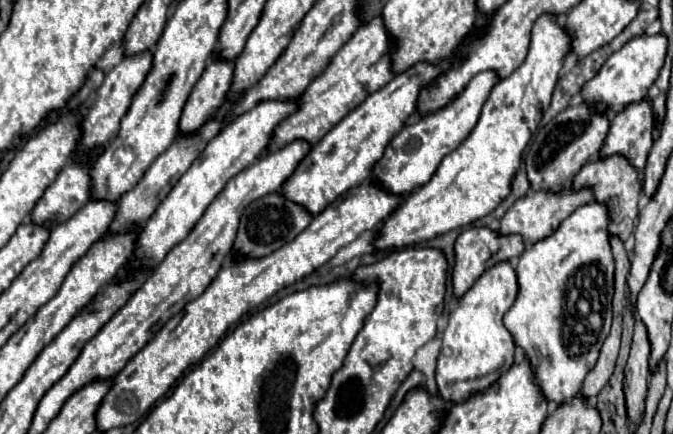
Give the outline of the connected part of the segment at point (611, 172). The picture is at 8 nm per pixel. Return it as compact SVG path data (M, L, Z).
M613 155L607 159L593 161L591 165L585 165L573 177L573 187L575 187L575 191L579 191L579 187L591 189L595 195L595 201L607 205L607 209L609 209L609 227L607 227L609 235L619 237L621 241L627 241L627 237L633 233L637 217L639 217L637 201L639 201L639 189L641 187L639 187L637 169L633 169L625 157Z

